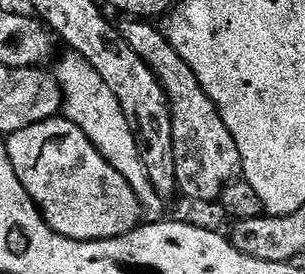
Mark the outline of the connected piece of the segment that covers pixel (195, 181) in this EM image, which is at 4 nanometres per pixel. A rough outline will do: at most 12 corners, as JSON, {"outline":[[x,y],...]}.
{"outline":[[146,19],[122,37],[166,92],[178,190],[217,202],[240,151],[185,56]]}

